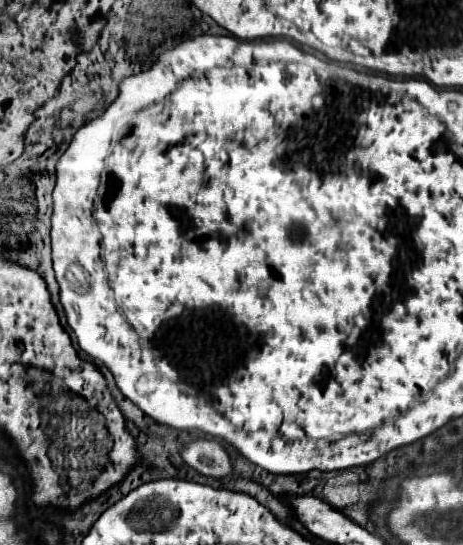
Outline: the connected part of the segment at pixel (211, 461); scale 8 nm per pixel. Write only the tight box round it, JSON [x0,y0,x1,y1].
[183,440,233,478]

